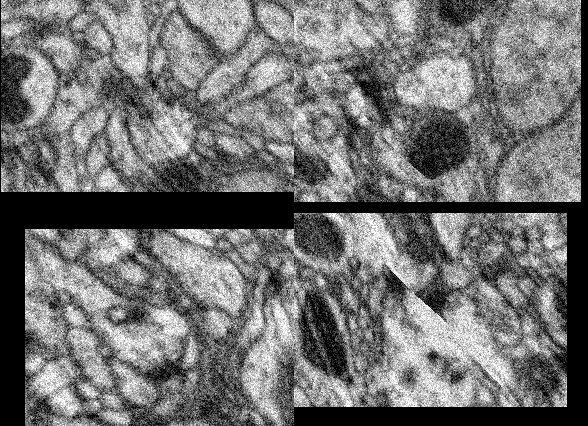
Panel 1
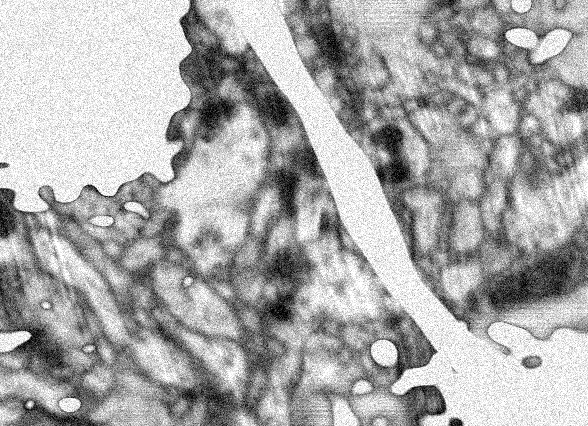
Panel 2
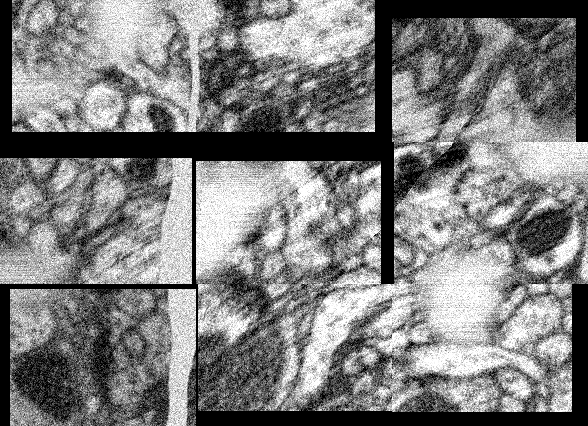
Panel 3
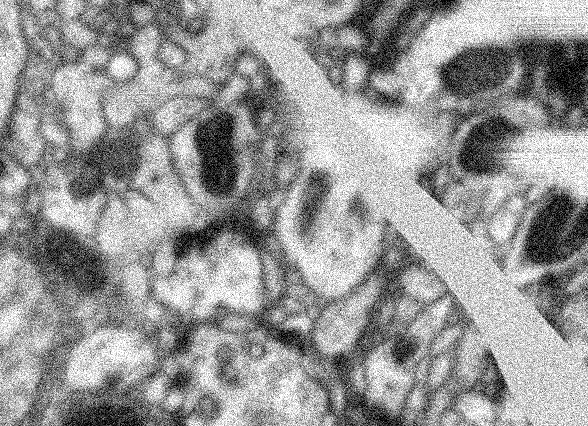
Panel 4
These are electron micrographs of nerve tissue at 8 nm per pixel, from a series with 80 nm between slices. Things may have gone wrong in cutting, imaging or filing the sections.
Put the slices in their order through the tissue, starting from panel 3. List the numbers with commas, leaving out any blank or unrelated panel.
3, 2, 1, 4

